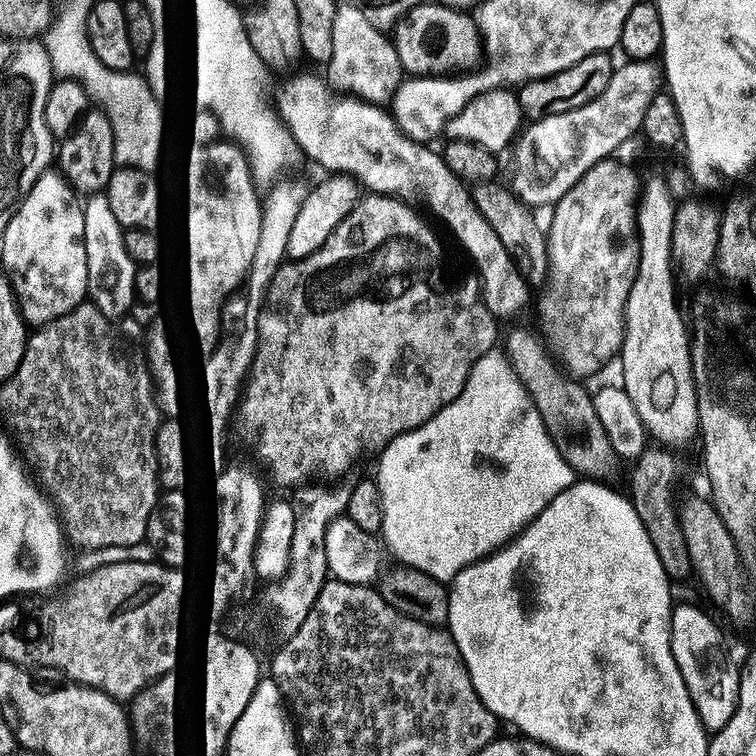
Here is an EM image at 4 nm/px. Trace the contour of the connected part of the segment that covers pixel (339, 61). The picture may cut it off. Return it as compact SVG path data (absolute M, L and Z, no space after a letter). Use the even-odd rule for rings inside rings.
M354 2L351 8L335 5L333 12L333 56L326 64L332 71L330 80L337 89L356 94L356 84L368 84L368 92L363 99L371 104L387 105L400 88L400 81L405 79L406 73L396 53L391 39L383 31L371 24L365 9ZM360 56L360 60L356 60Z

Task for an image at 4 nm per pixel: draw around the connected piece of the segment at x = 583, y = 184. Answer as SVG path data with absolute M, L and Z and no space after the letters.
M609 158L590 166L576 185L556 201L551 209L552 225L546 228L552 293L548 296L548 308L542 309L540 316L552 323L561 359L564 358L568 362L567 369L580 378L598 371L624 345L624 307L638 274L640 235L636 232L636 206L642 182L630 165L616 159L620 158Z

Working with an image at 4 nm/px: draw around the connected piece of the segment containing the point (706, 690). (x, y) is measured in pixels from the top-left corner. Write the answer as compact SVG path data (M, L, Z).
M677 603L672 610L672 653L674 662L678 662L678 670L682 674L682 682L686 682L686 690L690 690L690 698L709 733L716 733L730 722L734 710L738 706L738 690L740 689L740 672L732 669L728 656L724 653L724 636L720 628L696 604Z

